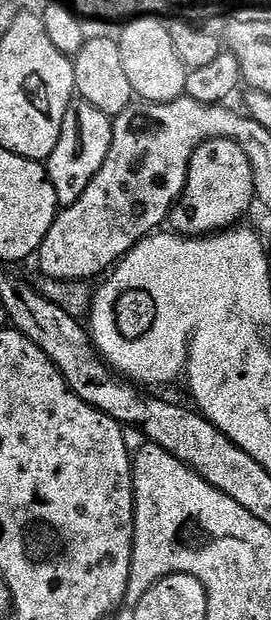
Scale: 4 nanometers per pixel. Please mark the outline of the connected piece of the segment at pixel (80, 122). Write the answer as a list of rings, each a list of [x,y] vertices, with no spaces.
[[[75,100],[67,108],[67,116],[63,120],[63,128],[59,136],[59,144],[55,144],[55,152],[47,159],[49,179],[55,188],[58,207],[64,208],[75,204],[83,192],[87,192],[87,184],[95,180],[95,172],[103,168],[103,160],[107,160],[107,152],[111,152],[111,136],[113,135],[113,119],[109,118],[95,104]]]

